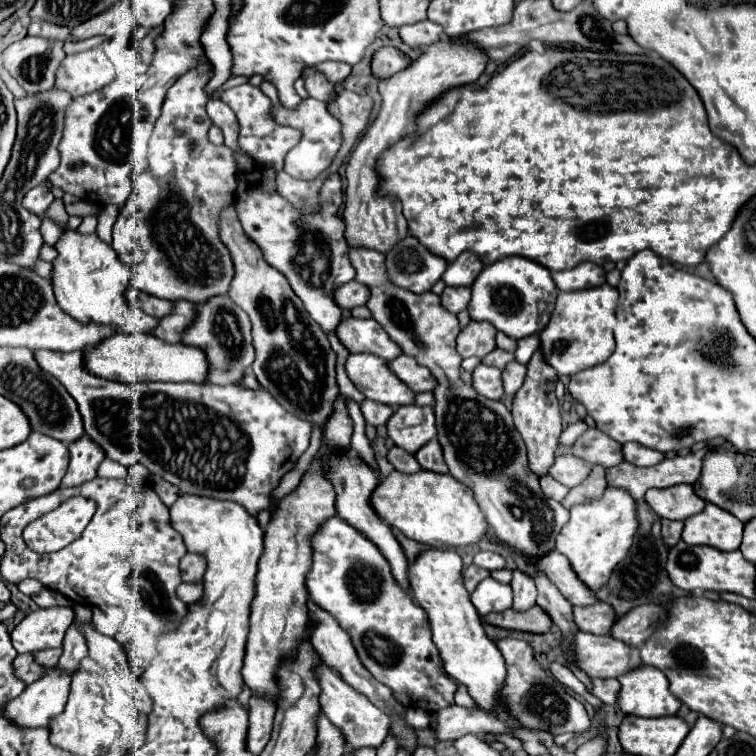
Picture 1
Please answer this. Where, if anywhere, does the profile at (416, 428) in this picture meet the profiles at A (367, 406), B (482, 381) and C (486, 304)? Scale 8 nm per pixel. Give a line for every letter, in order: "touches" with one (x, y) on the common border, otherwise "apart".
A: touches (389, 416)
B: apart
C: apart

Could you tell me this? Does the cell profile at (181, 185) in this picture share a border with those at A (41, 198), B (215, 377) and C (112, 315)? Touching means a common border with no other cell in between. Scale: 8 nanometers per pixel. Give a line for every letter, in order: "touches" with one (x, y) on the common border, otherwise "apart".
A: apart
B: touches (210, 297)
C: touches (124, 262)

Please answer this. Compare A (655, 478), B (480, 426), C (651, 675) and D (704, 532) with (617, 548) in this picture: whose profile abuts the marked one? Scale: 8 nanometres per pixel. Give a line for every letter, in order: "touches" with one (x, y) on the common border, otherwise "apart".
A: touches (623, 490)
B: touches (561, 529)
C: apart
D: apart

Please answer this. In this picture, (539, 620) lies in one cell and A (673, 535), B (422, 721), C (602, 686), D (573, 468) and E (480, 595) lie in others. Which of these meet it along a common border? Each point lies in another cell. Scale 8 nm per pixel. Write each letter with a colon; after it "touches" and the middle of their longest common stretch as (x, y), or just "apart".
A: apart
B: apart
C: apart
D: apart
E: touches (496, 611)

